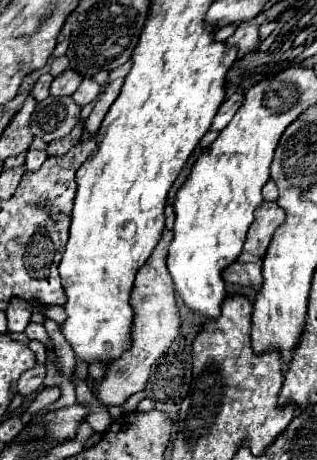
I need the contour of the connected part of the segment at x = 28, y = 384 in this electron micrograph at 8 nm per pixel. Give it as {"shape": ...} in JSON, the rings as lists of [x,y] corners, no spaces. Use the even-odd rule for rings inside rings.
{"shape":[[[36,364],[34,368],[26,370],[26,372],[20,376],[16,390],[18,390],[22,396],[28,396],[28,394],[36,392],[36,390],[42,386],[44,376],[46,376],[46,366],[44,366],[44,364]]]}

